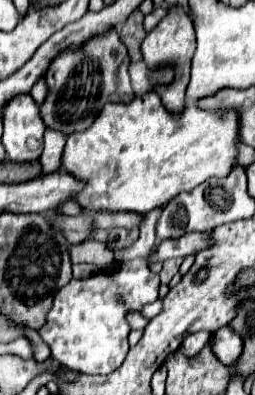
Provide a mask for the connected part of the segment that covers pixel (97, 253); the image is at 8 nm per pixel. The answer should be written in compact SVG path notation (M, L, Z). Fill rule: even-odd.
M84 241L80 245L70 247L70 259L72 263L90 263L98 269L108 269L114 263L114 253L108 251L106 245L98 241Z

